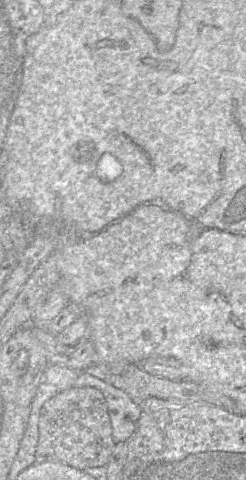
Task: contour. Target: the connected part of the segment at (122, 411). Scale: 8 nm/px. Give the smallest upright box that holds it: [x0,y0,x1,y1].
[74,372,142,444]

